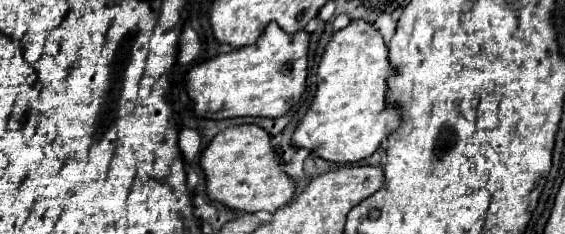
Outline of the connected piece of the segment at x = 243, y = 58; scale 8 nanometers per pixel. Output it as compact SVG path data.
M271 22L255 44L197 64L187 74L187 92L193 100L195 114L213 120L239 116L285 116L305 92L309 40L311 34L305 30L287 34Z

